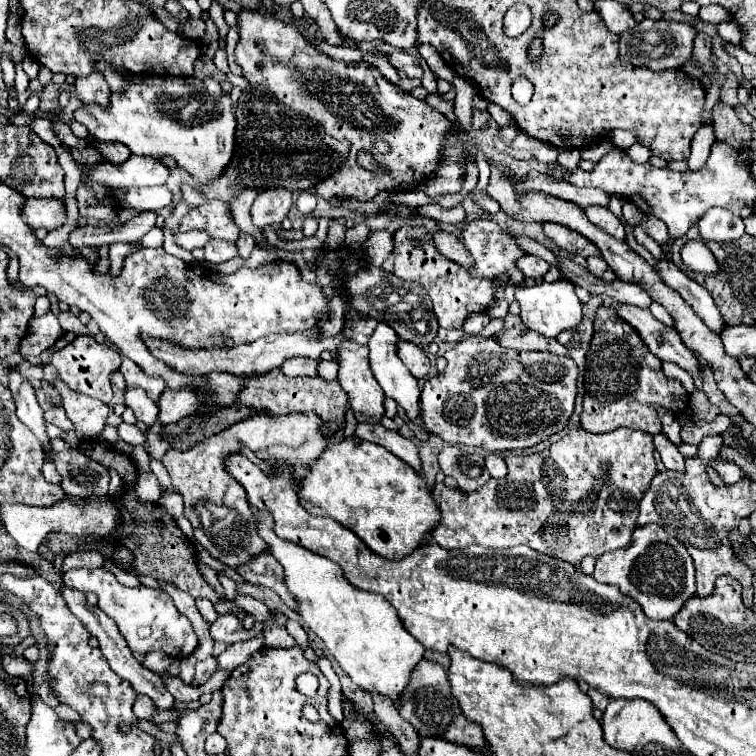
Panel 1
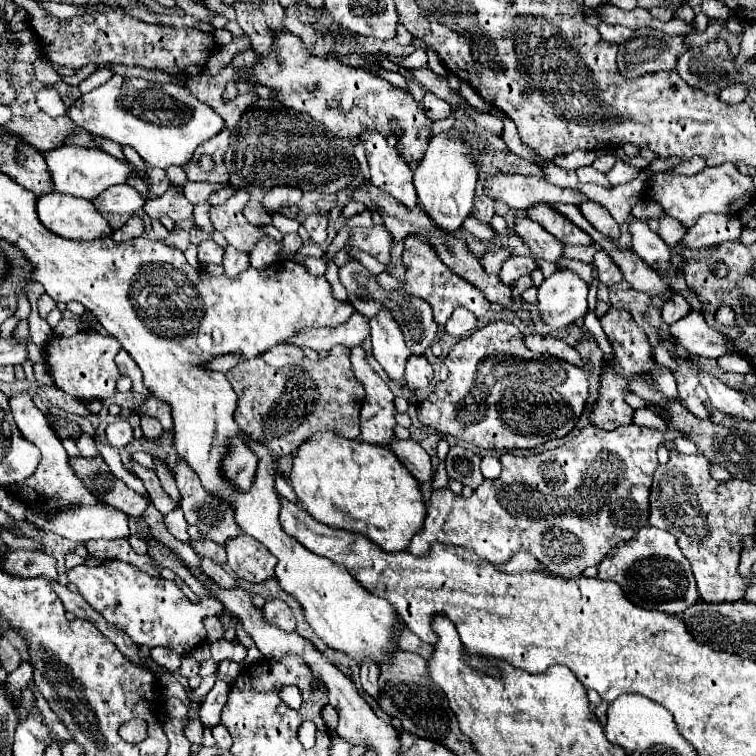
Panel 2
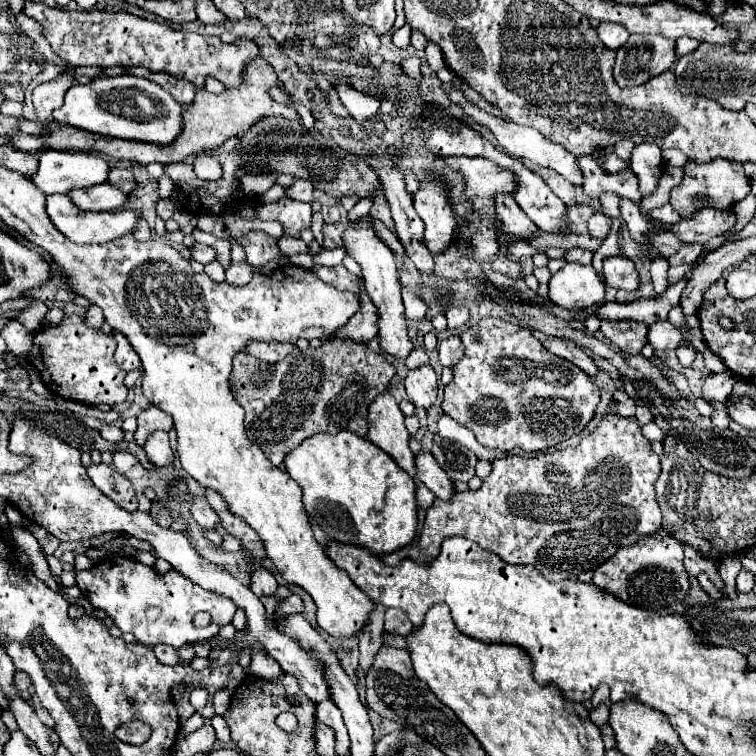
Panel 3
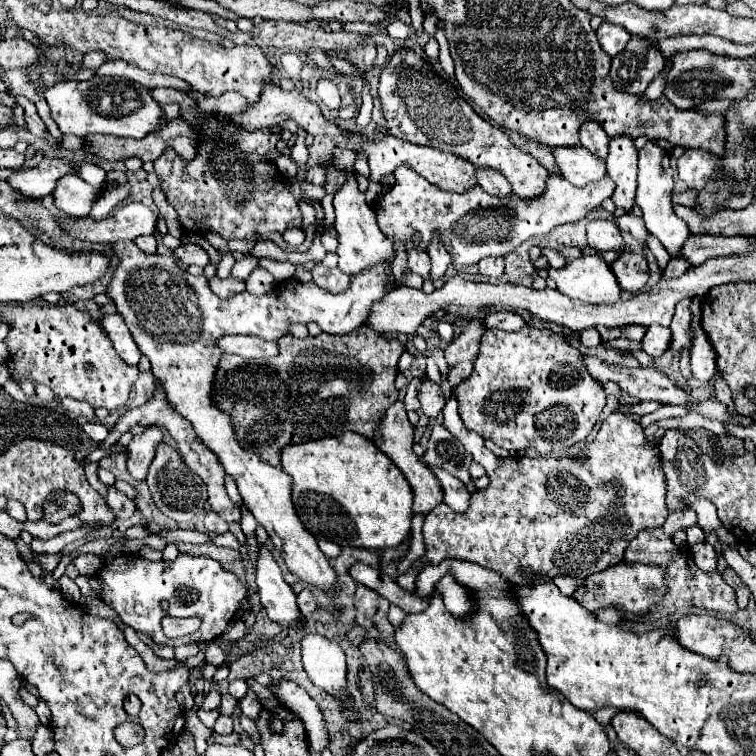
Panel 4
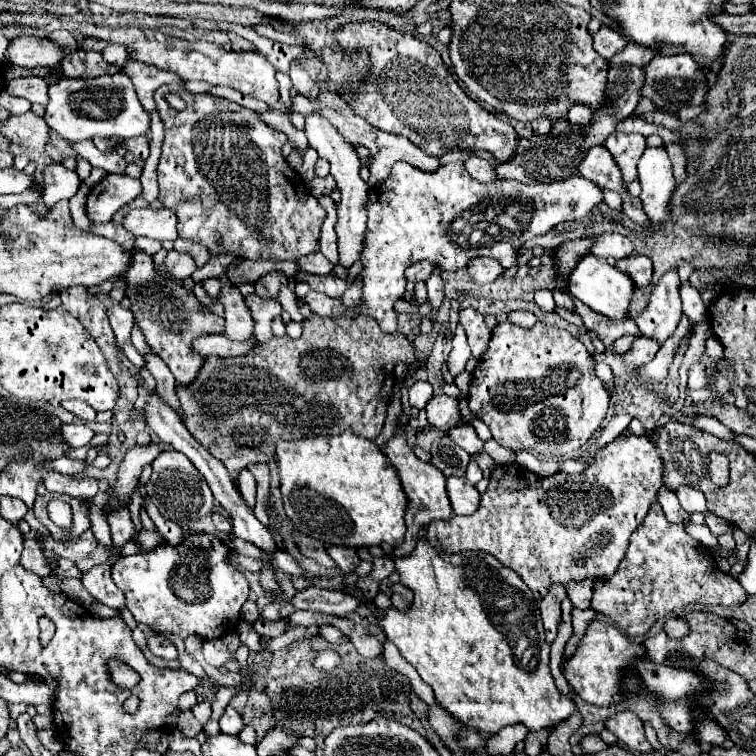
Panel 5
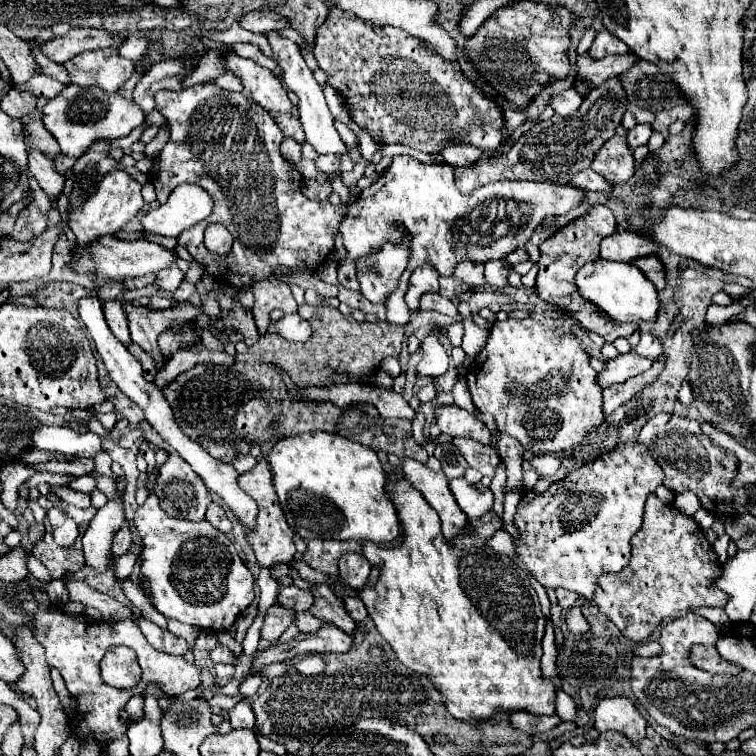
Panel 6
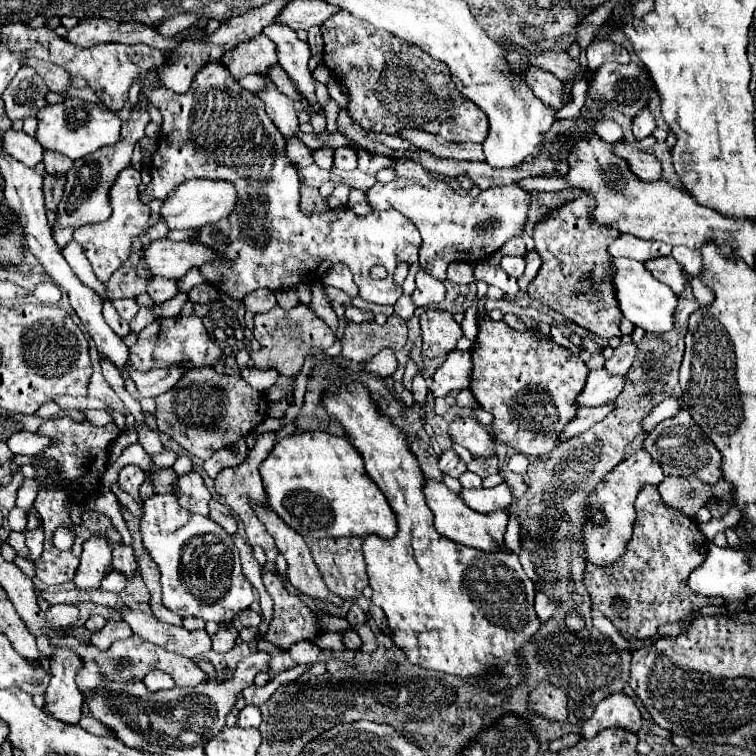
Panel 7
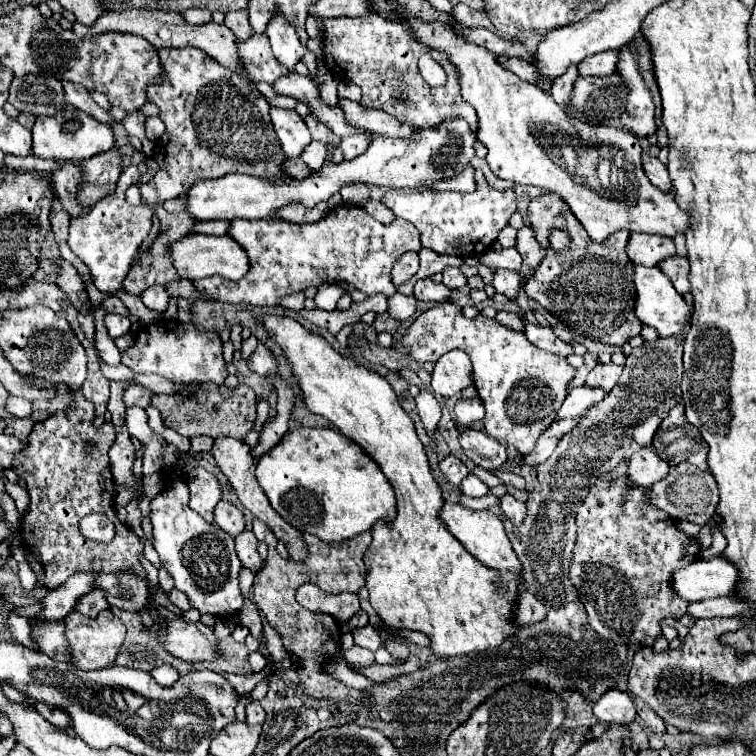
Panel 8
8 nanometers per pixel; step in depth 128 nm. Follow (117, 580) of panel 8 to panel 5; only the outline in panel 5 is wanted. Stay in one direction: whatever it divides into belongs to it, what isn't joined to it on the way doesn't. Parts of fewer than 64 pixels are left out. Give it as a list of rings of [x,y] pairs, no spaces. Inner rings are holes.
[[[122,508],[122,510],[114,512],[112,516],[108,516],[108,524],[110,524],[110,532],[112,532],[112,542],[114,542],[114,546],[118,550],[132,540],[132,536],[134,536],[134,522],[130,518],[128,508]]]

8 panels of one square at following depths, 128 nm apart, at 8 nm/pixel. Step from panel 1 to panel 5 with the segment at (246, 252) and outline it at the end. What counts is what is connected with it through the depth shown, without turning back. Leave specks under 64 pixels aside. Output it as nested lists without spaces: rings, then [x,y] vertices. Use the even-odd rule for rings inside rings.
[[[236,286],[220,290],[220,302],[224,304],[224,336],[232,340],[254,340],[254,318],[244,302],[244,296]]]

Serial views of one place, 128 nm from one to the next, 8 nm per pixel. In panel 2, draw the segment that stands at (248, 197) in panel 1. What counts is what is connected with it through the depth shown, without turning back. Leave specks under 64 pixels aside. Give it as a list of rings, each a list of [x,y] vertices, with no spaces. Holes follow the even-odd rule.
[[[264,238],[256,244],[256,248],[252,250],[252,256],[250,256],[250,266],[268,266],[272,262],[276,262],[276,254],[280,250],[280,244]]]

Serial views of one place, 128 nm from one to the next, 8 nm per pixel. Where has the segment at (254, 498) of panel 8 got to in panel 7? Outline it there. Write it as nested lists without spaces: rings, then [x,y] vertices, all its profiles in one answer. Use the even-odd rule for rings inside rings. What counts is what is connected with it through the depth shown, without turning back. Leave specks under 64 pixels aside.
[[[252,504],[252,508],[254,508],[256,516],[260,518],[260,522],[266,526],[268,534],[274,538],[274,542],[276,542],[280,554],[286,558],[286,562],[288,562],[288,580],[290,580],[290,584],[296,586],[300,592],[304,592],[304,594],[308,594],[308,596],[316,596],[318,600],[324,600],[324,602],[342,606],[342,600],[340,600],[338,596],[330,594],[328,588],[324,586],[324,580],[322,580],[322,576],[320,576],[320,572],[318,572],[318,568],[316,568],[312,556],[310,556],[310,550],[308,550],[304,538],[302,538],[300,534],[296,534],[290,526],[286,526],[286,522],[280,520],[278,514],[270,510],[270,506],[264,506],[264,504]]]

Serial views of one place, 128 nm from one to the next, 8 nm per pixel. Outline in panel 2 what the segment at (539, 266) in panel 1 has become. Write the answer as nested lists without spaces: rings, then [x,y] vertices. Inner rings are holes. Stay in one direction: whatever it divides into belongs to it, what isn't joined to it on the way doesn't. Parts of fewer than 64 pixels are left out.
[[[510,256],[510,258],[504,262],[504,266],[502,266],[502,270],[500,270],[500,274],[498,274],[498,276],[500,276],[500,280],[502,280],[504,284],[512,286],[520,276],[530,274],[536,266],[538,266],[538,264],[536,264],[536,260],[534,260],[534,258]]]

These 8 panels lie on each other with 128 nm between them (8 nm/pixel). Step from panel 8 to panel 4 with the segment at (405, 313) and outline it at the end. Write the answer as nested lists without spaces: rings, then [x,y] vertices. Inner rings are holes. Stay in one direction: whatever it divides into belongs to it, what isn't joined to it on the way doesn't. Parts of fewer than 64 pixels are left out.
[[[406,166],[396,168],[394,176],[396,184],[390,186],[374,206],[380,230],[384,230],[392,242],[400,240],[406,244],[410,238],[420,250],[426,250],[428,242],[438,234],[454,266],[470,266],[486,256],[506,256],[528,238],[546,236],[552,228],[566,222],[578,222],[610,198],[614,190],[614,182],[608,176],[588,186],[572,186],[566,178],[550,176],[546,190],[536,198],[520,198],[516,194],[492,196],[478,184],[456,194],[432,186]],[[116,242],[112,248],[116,250],[120,264],[112,276],[108,294],[116,304],[118,314],[124,316],[140,352],[150,360],[156,380],[164,384],[168,400],[186,420],[192,422],[198,438],[216,452],[226,474],[236,480],[246,508],[254,514],[258,524],[266,528],[268,536],[282,552],[288,570],[320,588],[332,588],[336,574],[330,568],[328,558],[320,552],[316,538],[296,516],[290,498],[292,478],[282,468],[268,466],[256,454],[246,452],[236,442],[230,416],[212,404],[210,390],[220,360],[220,350],[214,344],[226,334],[250,334],[264,340],[278,340],[288,332],[290,324],[308,324],[310,320],[318,322],[326,334],[348,334],[360,328],[368,318],[370,306],[390,292],[392,262],[354,274],[350,288],[336,296],[319,288],[313,281],[302,284],[298,280],[286,280],[266,296],[242,292],[234,298],[220,300],[210,290],[204,276],[188,274],[174,256],[146,254],[134,242]]]

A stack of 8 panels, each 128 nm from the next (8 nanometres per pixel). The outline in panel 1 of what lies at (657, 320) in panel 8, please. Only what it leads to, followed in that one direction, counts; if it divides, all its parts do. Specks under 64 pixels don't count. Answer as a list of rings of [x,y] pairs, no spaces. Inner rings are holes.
[[[556,280],[556,282],[542,282],[530,288],[520,288],[516,292],[516,300],[520,302],[520,318],[530,328],[548,338],[556,338],[562,330],[574,328],[582,320],[582,302],[576,296],[576,286],[570,280]]]

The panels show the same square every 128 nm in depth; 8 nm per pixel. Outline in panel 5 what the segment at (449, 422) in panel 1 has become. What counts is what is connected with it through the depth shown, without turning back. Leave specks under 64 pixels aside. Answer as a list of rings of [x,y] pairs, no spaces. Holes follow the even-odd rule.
[[[502,322],[492,330],[490,346],[472,372],[468,406],[482,416],[492,430],[492,438],[504,448],[528,450],[542,456],[572,456],[600,428],[608,410],[608,400],[608,390],[594,374],[594,358],[576,336],[544,322],[536,322],[532,328]]]

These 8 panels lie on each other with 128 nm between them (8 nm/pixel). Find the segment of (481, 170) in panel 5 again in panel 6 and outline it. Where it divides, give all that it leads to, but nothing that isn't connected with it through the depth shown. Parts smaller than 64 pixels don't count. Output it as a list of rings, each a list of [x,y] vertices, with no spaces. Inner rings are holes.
[[[448,144],[440,150],[440,154],[450,166],[470,166],[482,158],[482,150],[468,144]]]

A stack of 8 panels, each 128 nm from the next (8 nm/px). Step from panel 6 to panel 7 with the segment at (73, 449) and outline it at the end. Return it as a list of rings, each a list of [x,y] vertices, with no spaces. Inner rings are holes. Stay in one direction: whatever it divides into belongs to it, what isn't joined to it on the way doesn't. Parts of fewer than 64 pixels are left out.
[[[16,432],[16,434],[12,434],[8,438],[8,448],[14,454],[34,456],[34,454],[42,452],[46,446],[50,446],[50,438],[38,436],[38,434],[30,434],[30,432]]]

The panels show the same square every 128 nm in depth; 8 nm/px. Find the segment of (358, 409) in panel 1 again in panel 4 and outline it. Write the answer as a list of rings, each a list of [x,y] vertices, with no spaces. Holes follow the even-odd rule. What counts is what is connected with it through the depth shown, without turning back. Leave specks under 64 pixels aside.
[[[396,402],[390,406],[390,410],[386,410],[386,418],[380,422],[380,426],[374,434],[374,444],[402,470],[402,474],[410,482],[412,492],[414,492],[412,510],[418,514],[428,514],[430,510],[434,510],[436,506],[440,506],[444,502],[444,492],[440,490],[440,482],[436,482],[436,476],[430,472],[430,468],[412,452],[412,444],[414,444],[412,434],[414,434],[414,428],[408,422],[408,412],[404,408],[404,402]]]

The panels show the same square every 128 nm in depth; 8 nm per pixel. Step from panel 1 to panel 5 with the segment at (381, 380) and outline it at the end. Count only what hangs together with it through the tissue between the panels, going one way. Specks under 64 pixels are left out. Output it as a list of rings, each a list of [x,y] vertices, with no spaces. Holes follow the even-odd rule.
[[[310,114],[306,118],[306,126],[304,132],[308,136],[310,146],[318,152],[320,158],[326,158],[330,162],[330,174],[334,176],[340,192],[342,192],[342,200],[338,204],[338,222],[336,222],[336,234],[338,234],[338,252],[340,252],[340,264],[350,268],[356,260],[358,254],[362,250],[362,240],[364,240],[364,232],[366,232],[366,196],[368,196],[368,184],[358,176],[360,170],[360,160],[356,156],[354,146],[348,146],[348,142],[344,142],[344,138],[340,138],[340,134],[336,130],[332,130],[332,124],[326,118],[320,118],[318,114]]]

